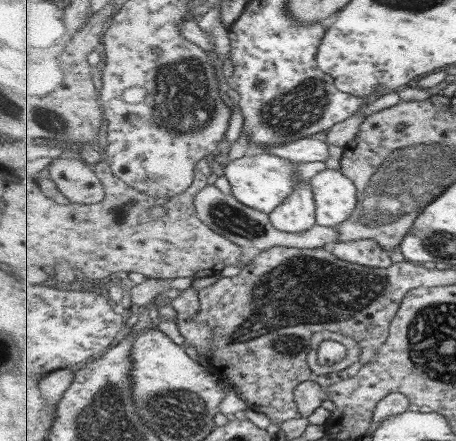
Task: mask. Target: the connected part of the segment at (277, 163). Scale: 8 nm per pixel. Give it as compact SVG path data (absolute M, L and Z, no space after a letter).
M248 152L243 157L228 162L224 175L230 183L232 194L240 202L269 215L294 194L298 180L311 182L325 169L324 162L292 162L270 153Z

